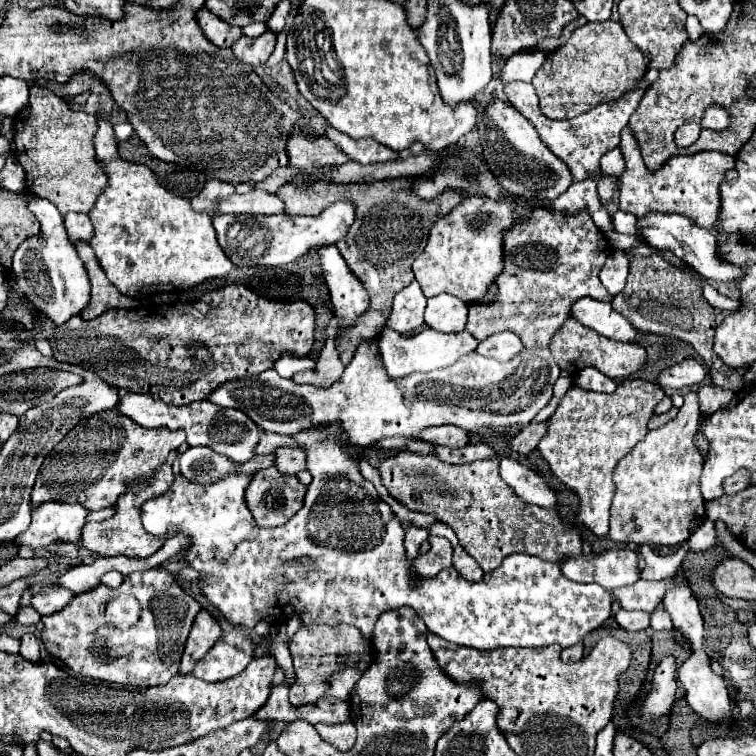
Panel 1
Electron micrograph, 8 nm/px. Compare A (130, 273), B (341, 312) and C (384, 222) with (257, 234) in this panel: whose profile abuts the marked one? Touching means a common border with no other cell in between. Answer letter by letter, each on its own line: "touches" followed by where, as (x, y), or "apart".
A: touches (220, 245)
B: touches (326, 246)
C: touches (325, 208)

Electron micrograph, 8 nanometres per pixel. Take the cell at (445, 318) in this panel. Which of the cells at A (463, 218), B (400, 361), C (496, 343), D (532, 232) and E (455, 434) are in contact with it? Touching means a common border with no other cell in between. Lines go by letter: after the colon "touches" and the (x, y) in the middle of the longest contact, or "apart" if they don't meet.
A: touches (450, 294)
B: touches (442, 331)
C: apart
D: touches (467, 316)
E: apart

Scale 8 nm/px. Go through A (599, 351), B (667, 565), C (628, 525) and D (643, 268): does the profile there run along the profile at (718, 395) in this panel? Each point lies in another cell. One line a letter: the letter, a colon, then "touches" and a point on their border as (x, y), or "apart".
A: apart
B: apart
C: touches (698, 402)
D: touches (723, 387)

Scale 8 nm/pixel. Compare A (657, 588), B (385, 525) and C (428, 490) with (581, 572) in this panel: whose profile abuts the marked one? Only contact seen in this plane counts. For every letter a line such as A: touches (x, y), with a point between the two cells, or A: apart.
A: touches (626, 585)
B: touches (581, 582)
C: touches (570, 557)

